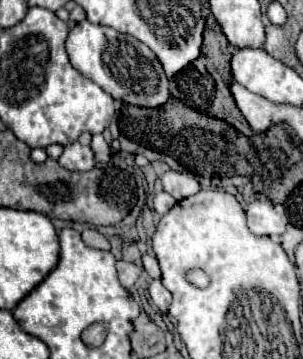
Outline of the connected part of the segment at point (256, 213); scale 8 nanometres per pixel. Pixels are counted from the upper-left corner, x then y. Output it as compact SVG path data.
M257 198L247 204L247 226L257 236L279 236L285 232L285 220L277 214L269 198Z

